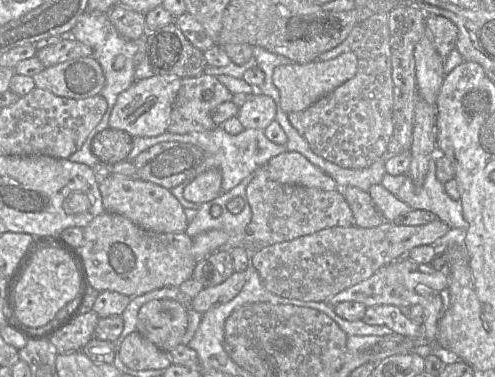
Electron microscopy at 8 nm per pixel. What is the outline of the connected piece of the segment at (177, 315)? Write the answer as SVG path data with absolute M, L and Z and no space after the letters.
M171 299L151 300L141 306L137 316L137 331L166 352L181 344L187 325L186 308Z

